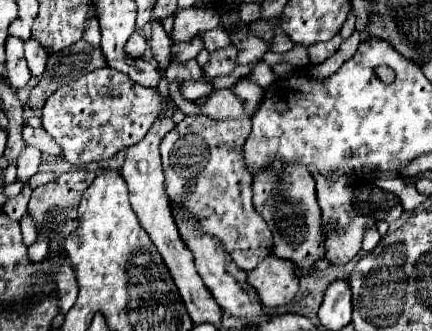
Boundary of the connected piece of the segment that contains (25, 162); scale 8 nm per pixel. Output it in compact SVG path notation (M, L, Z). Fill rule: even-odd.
M27 146L17 158L17 182L27 182L37 172L39 162L41 162L41 152Z

